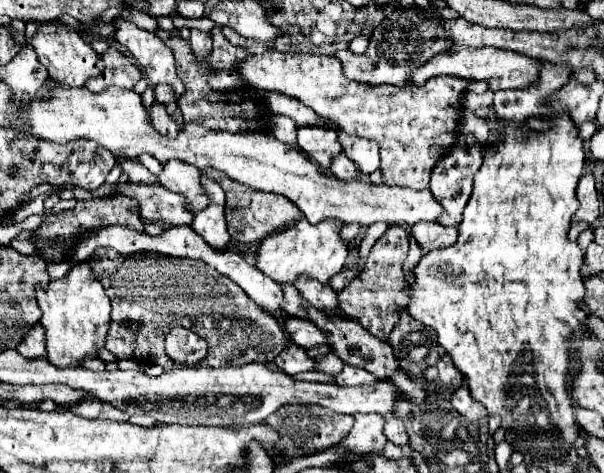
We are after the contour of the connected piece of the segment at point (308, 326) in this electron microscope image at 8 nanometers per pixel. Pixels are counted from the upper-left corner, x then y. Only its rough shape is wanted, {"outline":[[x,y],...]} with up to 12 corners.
{"outline":[[286,320],[290,340],[306,350],[326,344],[316,324]]}

